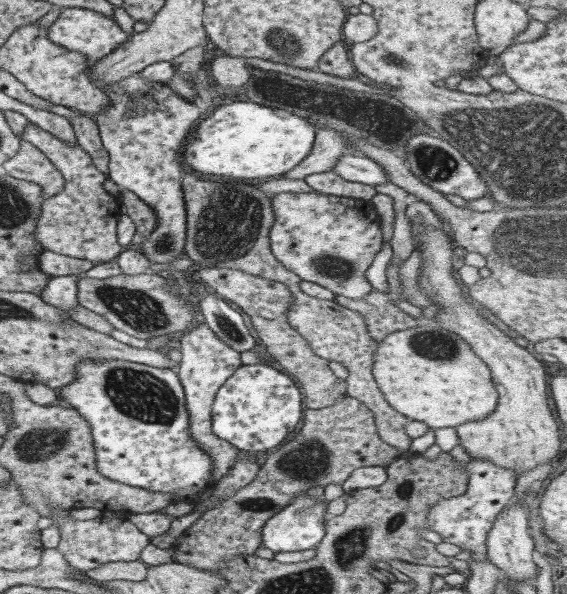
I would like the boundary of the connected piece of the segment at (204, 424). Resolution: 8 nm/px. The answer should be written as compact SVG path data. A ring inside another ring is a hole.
M197 313L196 322L192 324L189 330L180 334L179 343L180 351L176 358L175 371L178 381L183 387L190 437L199 448L202 448L202 451L210 454L214 462L210 468L211 474L208 476L210 485L213 485L230 469L238 455L238 448L227 443L226 440L217 438L212 433L210 429L210 408L217 389L225 382L226 378L233 374L236 368L242 365L240 353L221 343Z

